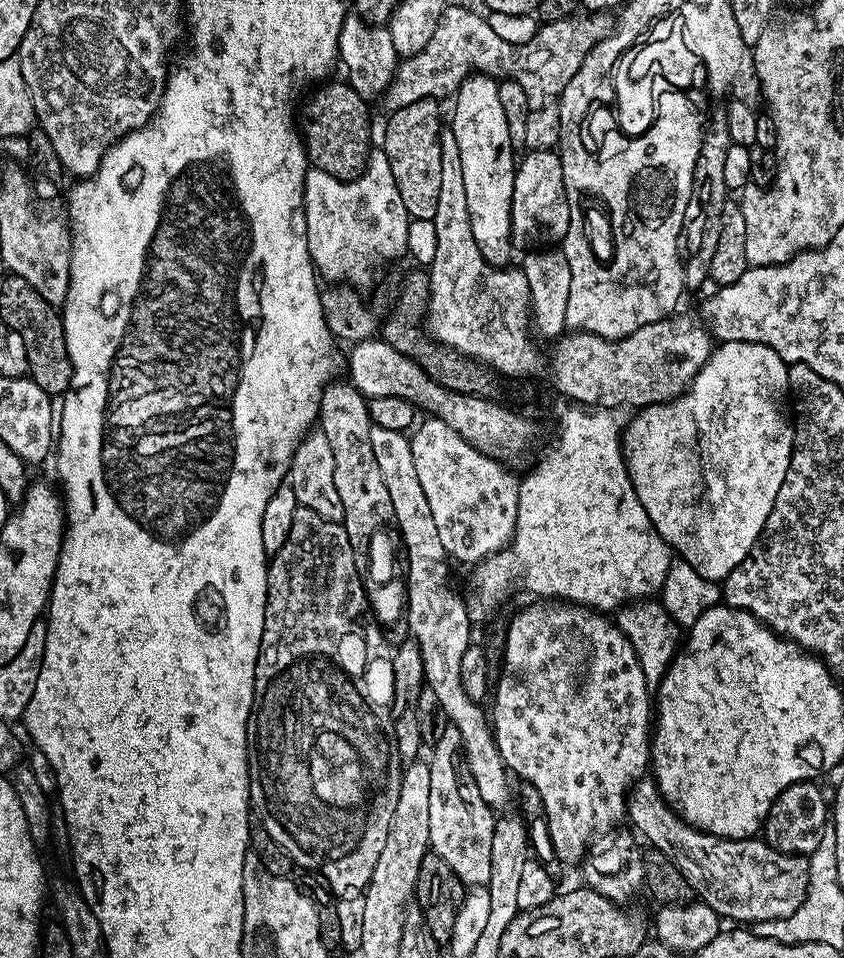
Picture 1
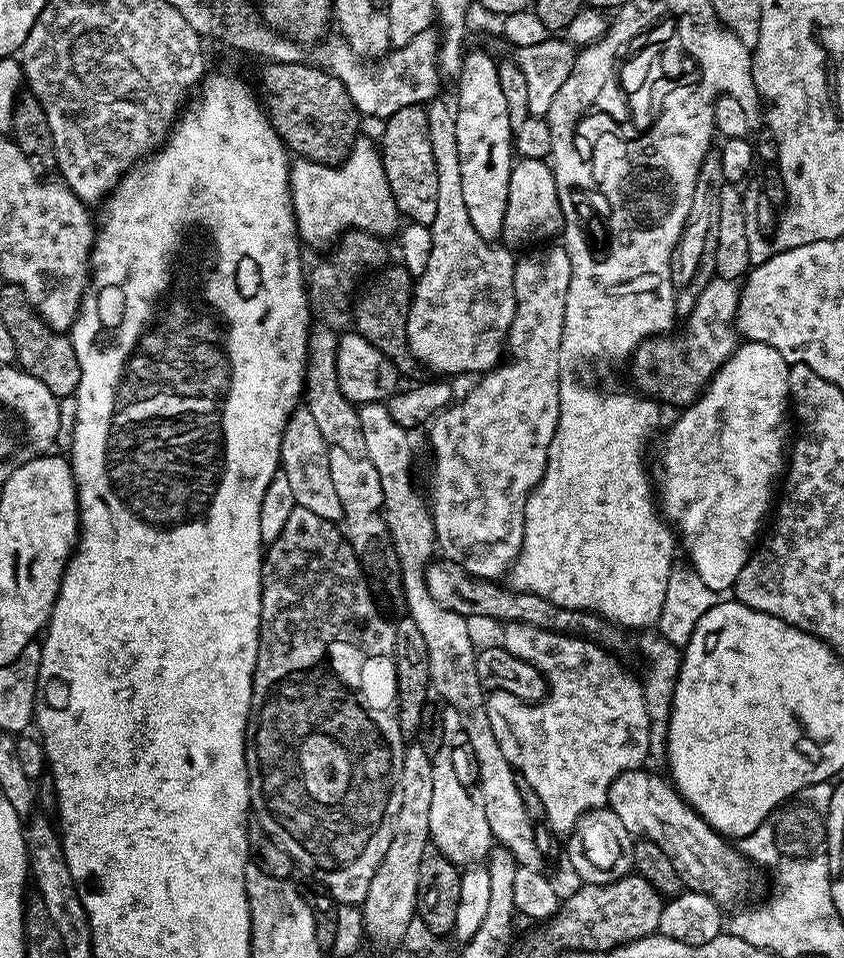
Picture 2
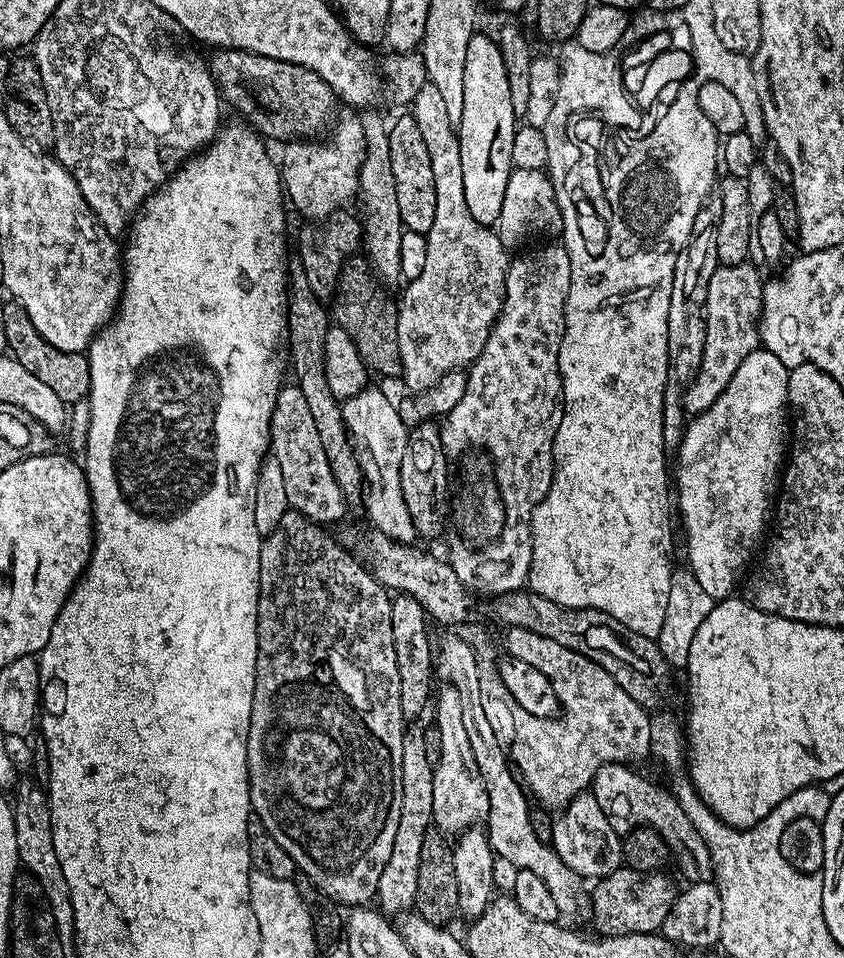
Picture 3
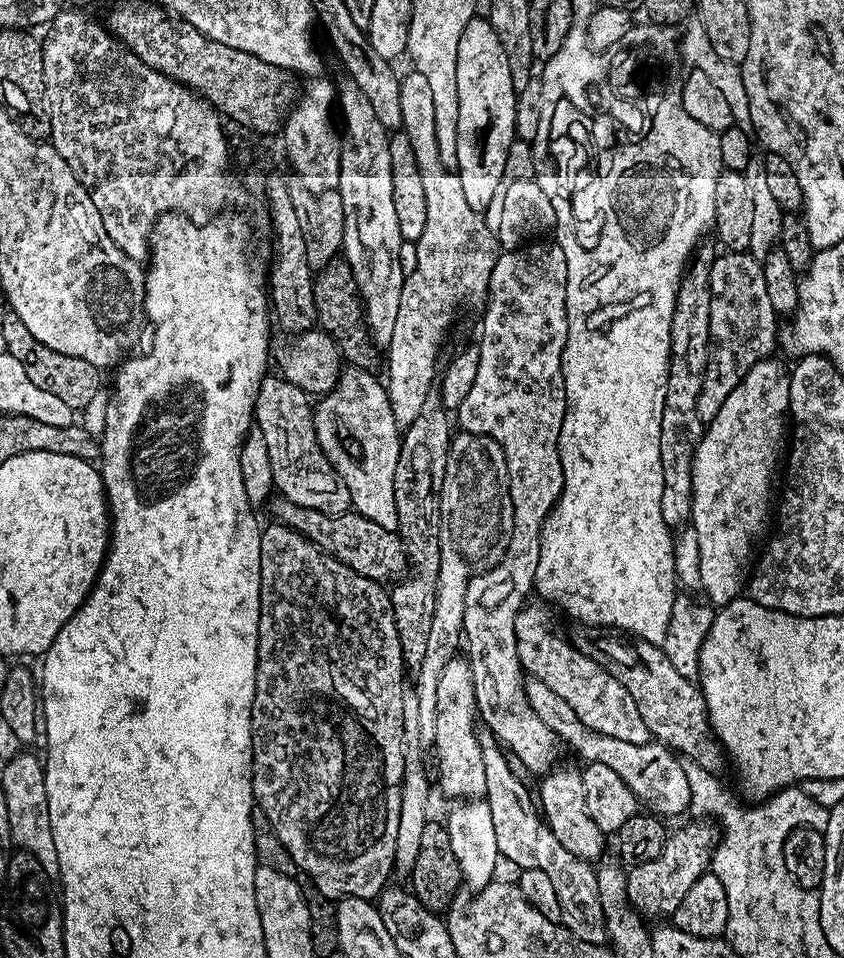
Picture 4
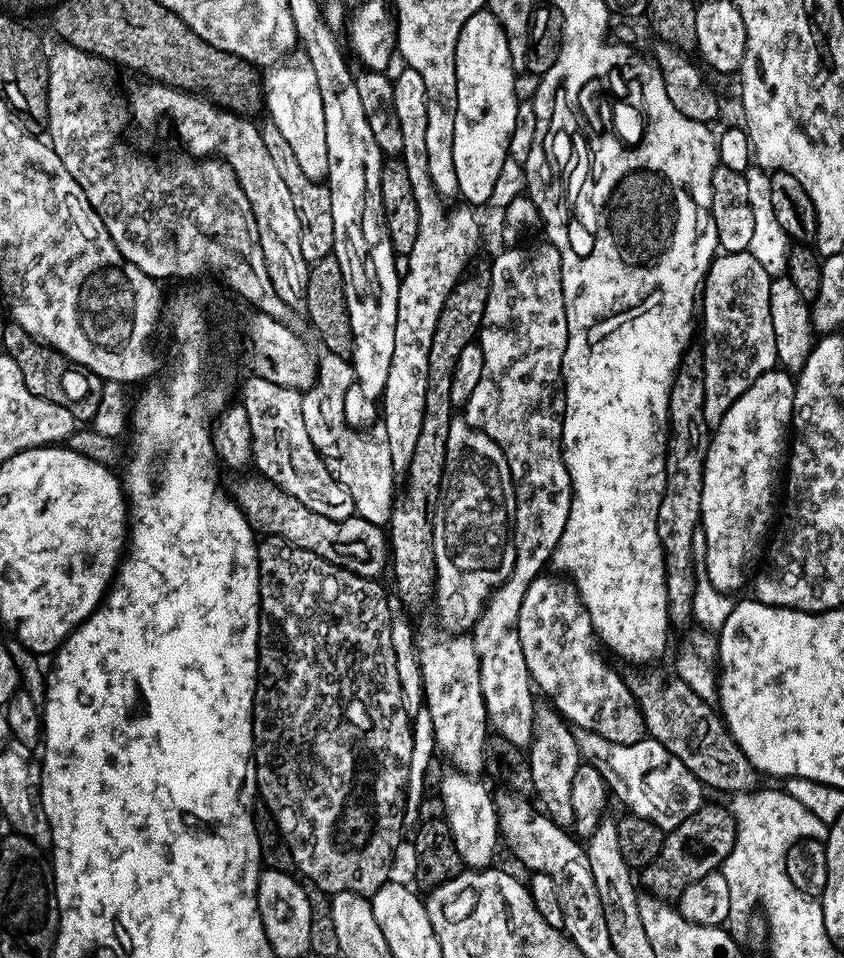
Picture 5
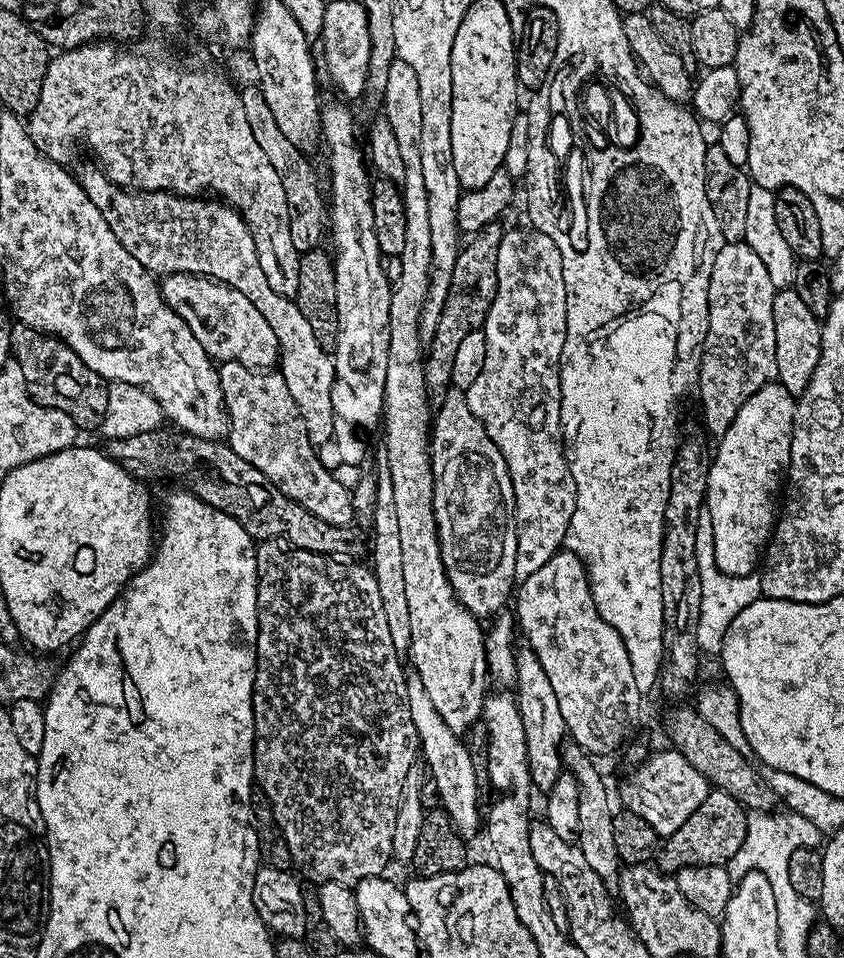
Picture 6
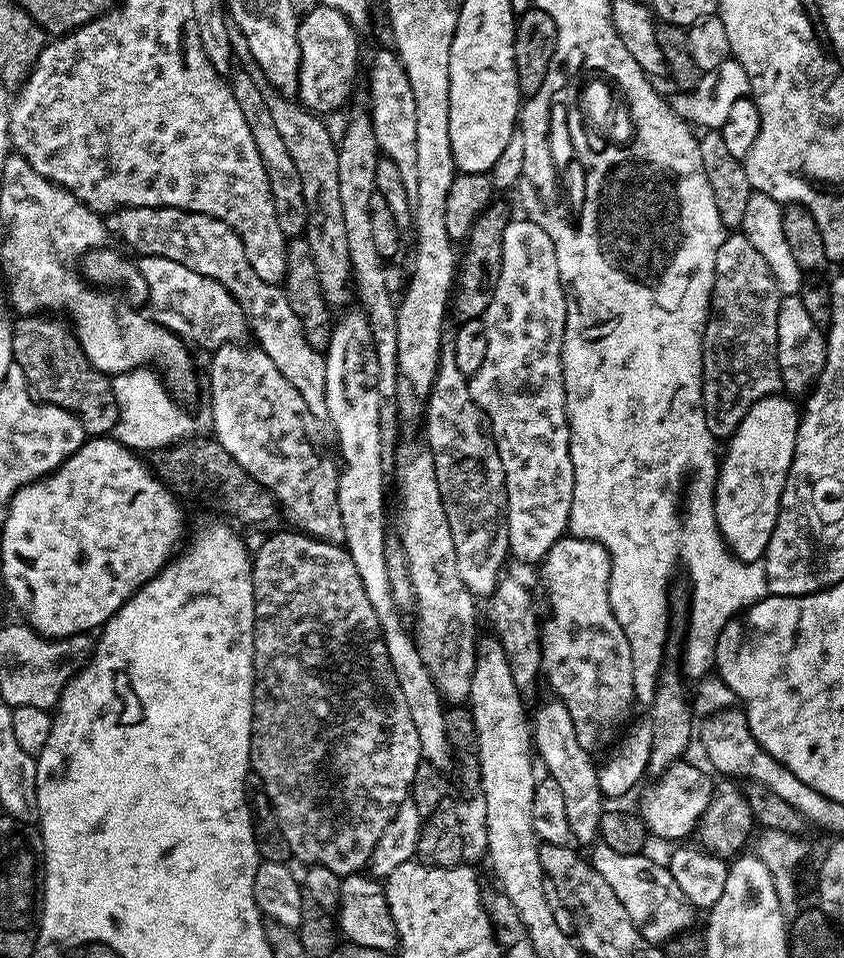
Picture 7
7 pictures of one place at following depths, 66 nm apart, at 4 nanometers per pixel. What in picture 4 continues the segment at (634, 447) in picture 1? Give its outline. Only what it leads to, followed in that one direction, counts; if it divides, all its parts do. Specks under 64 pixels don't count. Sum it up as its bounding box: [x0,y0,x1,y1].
[690,358,790,606]

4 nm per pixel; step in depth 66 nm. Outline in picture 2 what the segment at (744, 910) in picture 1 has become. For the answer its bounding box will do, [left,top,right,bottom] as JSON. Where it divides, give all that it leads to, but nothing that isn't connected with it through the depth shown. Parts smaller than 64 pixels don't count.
[607,767,749,906]

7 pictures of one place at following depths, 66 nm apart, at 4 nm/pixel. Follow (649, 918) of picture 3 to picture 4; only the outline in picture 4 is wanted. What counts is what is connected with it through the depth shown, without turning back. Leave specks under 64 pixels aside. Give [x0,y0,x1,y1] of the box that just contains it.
[627,818,721,918]

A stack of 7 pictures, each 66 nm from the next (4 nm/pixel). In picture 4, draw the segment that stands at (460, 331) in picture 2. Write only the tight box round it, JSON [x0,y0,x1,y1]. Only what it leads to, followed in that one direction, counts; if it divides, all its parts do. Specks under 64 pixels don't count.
[386,70,498,426]

